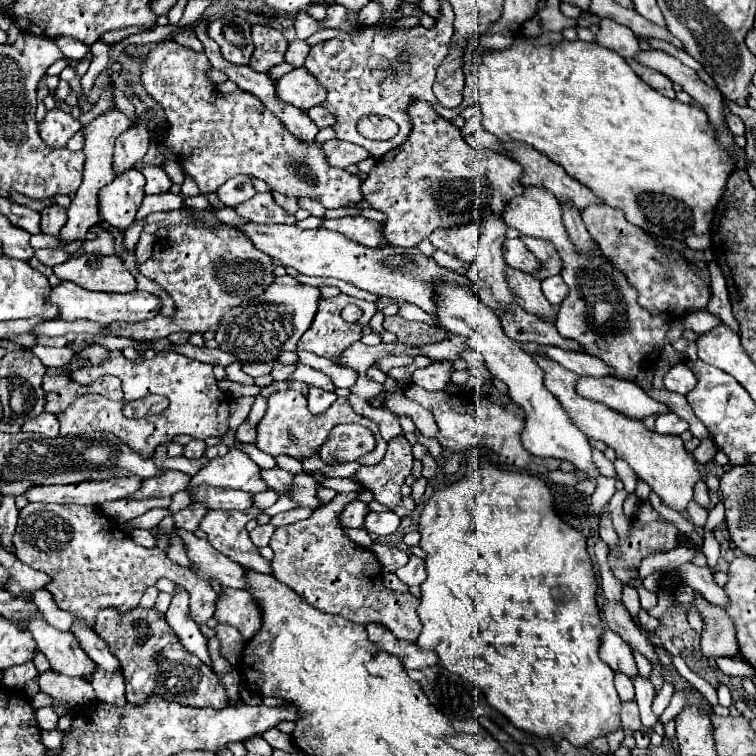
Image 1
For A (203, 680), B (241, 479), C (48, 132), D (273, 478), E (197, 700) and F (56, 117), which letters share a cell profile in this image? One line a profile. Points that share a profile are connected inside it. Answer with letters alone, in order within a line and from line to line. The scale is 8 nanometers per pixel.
A E
B
C F
D

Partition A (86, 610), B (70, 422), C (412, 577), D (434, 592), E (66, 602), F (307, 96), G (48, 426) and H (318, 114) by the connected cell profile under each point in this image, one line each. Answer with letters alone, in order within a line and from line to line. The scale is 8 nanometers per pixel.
A E
B
C
D
F
G
H

